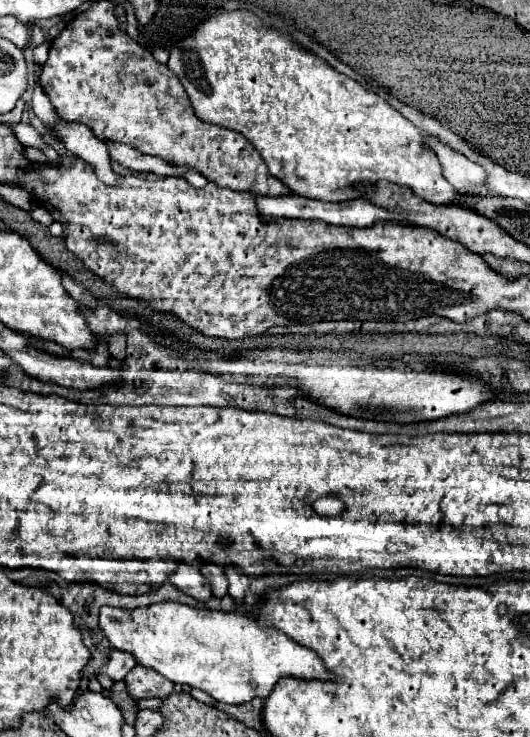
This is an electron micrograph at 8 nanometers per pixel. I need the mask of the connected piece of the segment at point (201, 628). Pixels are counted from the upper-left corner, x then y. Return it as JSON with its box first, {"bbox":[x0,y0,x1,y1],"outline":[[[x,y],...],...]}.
{"bbox":[100,602,332,704],"outline":[[[158,602],[144,608],[134,608],[134,610],[102,606],[100,630],[106,634],[106,638],[116,650],[134,654],[140,666],[154,668],[174,684],[200,688],[206,694],[210,694],[214,700],[226,702],[226,704],[242,704],[256,696],[266,698],[274,688],[274,684],[278,682],[278,678],[282,676],[294,676],[294,678],[306,678],[306,680],[332,678],[332,674],[328,674],[322,660],[318,660],[318,656],[312,650],[296,644],[280,630],[258,626],[254,618],[246,614],[192,608],[180,602]]]}

